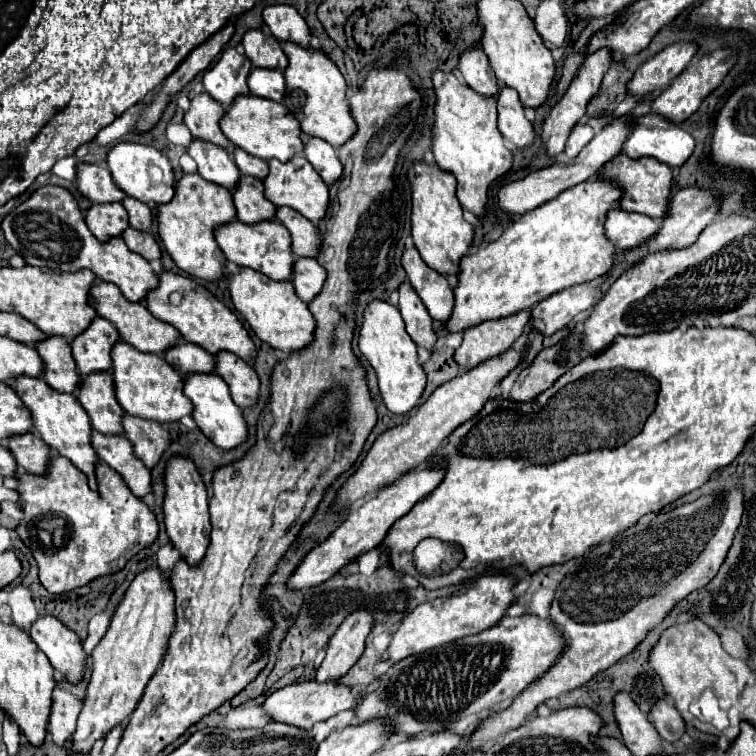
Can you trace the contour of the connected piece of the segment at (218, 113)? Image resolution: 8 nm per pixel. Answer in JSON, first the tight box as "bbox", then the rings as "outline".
{"bbox":[184,92,236,156],"outline":[[[202,92],[190,102],[190,110],[184,116],[184,124],[190,128],[194,138],[212,142],[224,148],[226,152],[230,152],[232,156],[236,146],[230,144],[230,140],[226,140],[226,136],[220,130],[220,120],[224,114],[226,114],[226,108],[216,100],[212,100],[206,92]]]}

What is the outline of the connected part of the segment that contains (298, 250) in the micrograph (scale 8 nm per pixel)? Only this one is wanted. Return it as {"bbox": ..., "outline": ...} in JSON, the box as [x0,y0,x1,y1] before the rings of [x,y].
{"bbox":[278,208,322,258],"outline":[[[278,208],[278,222],[282,222],[292,234],[294,256],[318,258],[318,248],[322,248],[322,238],[318,236],[318,226],[310,220],[298,216],[292,208]]]}

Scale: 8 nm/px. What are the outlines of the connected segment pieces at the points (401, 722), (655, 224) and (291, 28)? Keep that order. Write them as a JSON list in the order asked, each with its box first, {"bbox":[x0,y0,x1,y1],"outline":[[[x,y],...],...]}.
[{"bbox":[358,614,566,736],"outline":[[[522,614],[516,618],[506,616],[504,620],[500,620],[500,624],[488,628],[486,632],[466,636],[462,640],[426,650],[422,654],[406,658],[404,662],[398,662],[384,676],[380,676],[380,686],[374,692],[366,694],[364,700],[358,704],[358,722],[388,716],[390,722],[396,720],[396,734],[406,732],[408,736],[426,736],[442,730],[456,730],[458,734],[470,736],[472,730],[476,730],[478,724],[488,716],[494,704],[506,698],[516,698],[524,688],[528,688],[546,670],[550,670],[552,664],[556,664],[564,648],[566,638],[550,620],[542,620],[536,614]]]},{"bbox":[606,208,662,250],"outline":[[[614,208],[606,218],[606,236],[620,250],[630,250],[642,246],[646,240],[654,236],[662,226],[660,220],[654,220],[646,214],[626,212]]]},{"bbox":[264,4,310,48],"outline":[[[280,4],[264,10],[264,22],[278,42],[294,42],[302,48],[310,48],[310,28],[296,8]]]}]

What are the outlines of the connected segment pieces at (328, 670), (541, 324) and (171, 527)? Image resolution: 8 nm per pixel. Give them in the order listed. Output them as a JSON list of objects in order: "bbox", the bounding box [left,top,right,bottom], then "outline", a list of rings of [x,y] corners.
[{"bbox":[316,610,374,682],"outline":[[[358,610],[338,626],[336,634],[328,642],[328,654],[316,670],[316,682],[340,680],[350,670],[350,666],[358,662],[372,624],[374,618],[370,616],[370,612]]]},{"bbox":[532,284,602,336],"outline":[[[580,284],[556,292],[554,296],[542,300],[532,308],[532,326],[536,328],[536,332],[552,336],[554,332],[568,326],[574,316],[590,310],[600,298],[600,294],[602,288],[596,284]]]},{"bbox":[164,456,212,566],"outline":[[[174,456],[166,466],[164,516],[166,516],[164,518],[166,534],[172,546],[180,552],[182,560],[186,560],[188,566],[196,566],[198,562],[202,562],[202,556],[206,554],[206,548],[210,544],[210,528],[212,528],[208,514],[208,496],[194,462],[188,458]]]}]

